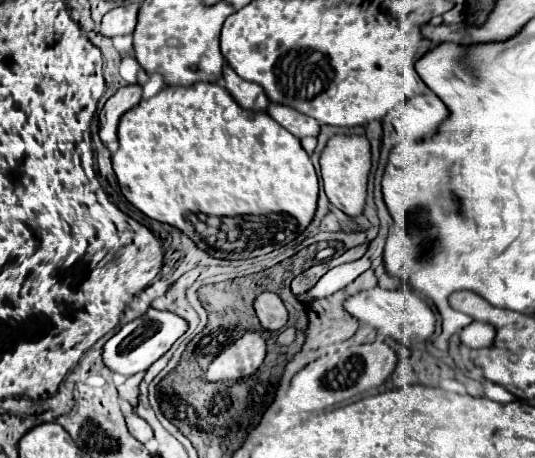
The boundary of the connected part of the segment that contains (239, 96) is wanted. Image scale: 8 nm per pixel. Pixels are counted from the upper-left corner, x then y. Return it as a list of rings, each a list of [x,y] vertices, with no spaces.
[[[224,64],[224,72],[222,72],[222,80],[224,80],[224,88],[232,94],[232,98],[246,110],[266,110],[268,106],[268,96],[264,94],[264,90],[248,80],[242,80],[228,64]]]

